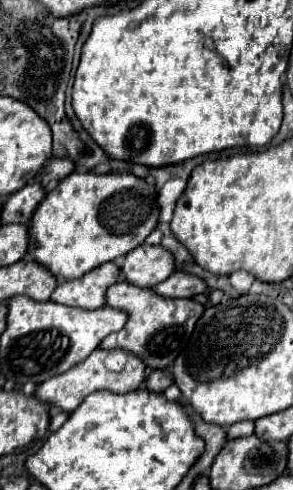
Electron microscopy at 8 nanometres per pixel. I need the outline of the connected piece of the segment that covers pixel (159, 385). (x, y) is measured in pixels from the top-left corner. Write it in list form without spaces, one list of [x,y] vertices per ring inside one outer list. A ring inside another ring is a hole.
[[[163,369],[151,371],[149,377],[147,377],[147,381],[145,381],[147,389],[149,389],[149,391],[157,391],[157,393],[165,391],[171,383],[173,383],[173,375],[171,375],[167,369],[165,369],[165,371],[163,371]]]

